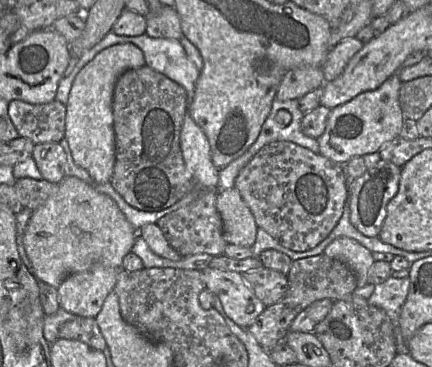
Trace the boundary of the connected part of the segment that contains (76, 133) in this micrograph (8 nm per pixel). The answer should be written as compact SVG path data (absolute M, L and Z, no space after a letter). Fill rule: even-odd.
M133 43L115 44L103 49L74 79L66 103L65 139L73 160L98 184L107 183L115 164L113 95L119 77L128 70L147 66L143 51Z

